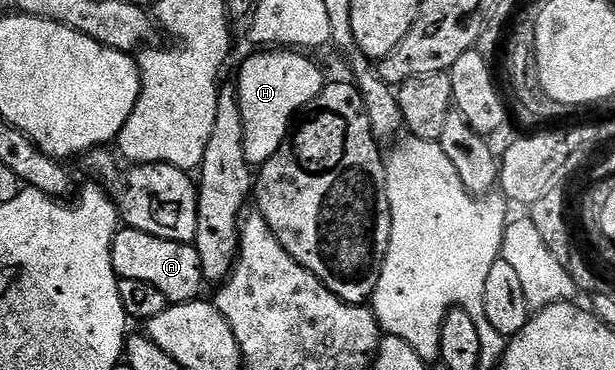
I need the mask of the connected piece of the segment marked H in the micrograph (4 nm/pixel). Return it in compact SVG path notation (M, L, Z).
M292 48L268 50L265 54L252 54L240 66L240 83L234 86L244 121L244 151L249 166L263 166L284 143L294 119L309 106L326 85L326 77L307 58L307 53Z

